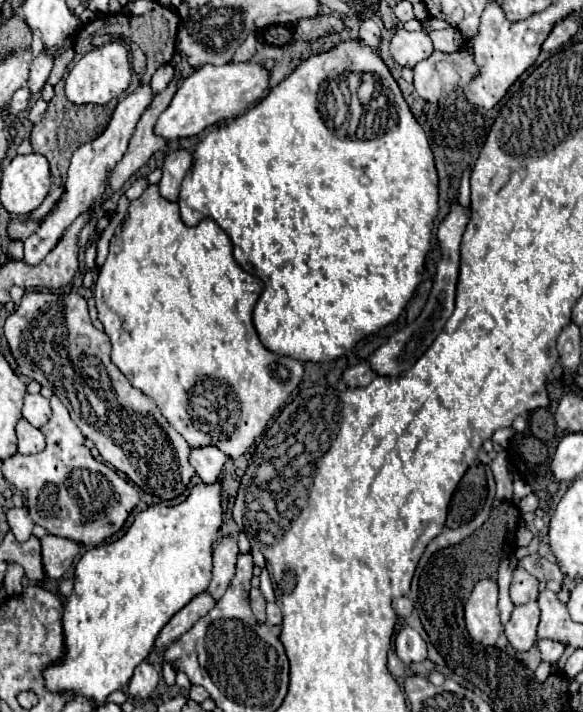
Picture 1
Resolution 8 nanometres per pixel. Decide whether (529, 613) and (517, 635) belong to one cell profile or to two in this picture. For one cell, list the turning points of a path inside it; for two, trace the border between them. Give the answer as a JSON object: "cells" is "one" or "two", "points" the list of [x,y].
{"cells":"one","points":[[522,622]]}

